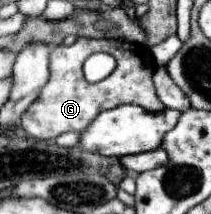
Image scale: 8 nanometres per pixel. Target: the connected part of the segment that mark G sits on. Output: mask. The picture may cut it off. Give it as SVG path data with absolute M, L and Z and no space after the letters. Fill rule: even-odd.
M77 37L77 41L69 47L63 47L63 45L53 47L49 69L51 69L51 77L47 85L41 89L39 97L29 105L29 109L21 117L21 127L29 137L45 141L45 139L55 139L65 131L81 133L101 111L123 103L141 105L145 111L151 111L151 113L165 109L165 105L155 95L155 87L151 79L155 71L153 61L147 57L147 53L141 47L127 43L125 39ZM97 51L105 51L113 55L117 59L117 67L107 79L93 85L83 79L83 61Z

